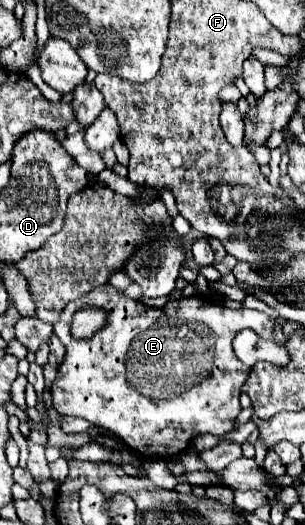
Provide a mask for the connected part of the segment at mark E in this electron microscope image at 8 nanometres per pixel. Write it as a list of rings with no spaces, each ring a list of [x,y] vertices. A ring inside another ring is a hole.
[[[110,283],[100,285],[88,295],[68,303],[60,315],[60,321],[54,325],[54,335],[66,347],[66,355],[50,389],[52,403],[58,413],[66,417],[82,417],[96,427],[110,429],[124,443],[128,443],[130,449],[144,457],[172,457],[184,451],[188,441],[196,435],[226,435],[234,429],[234,419],[240,413],[240,387],[246,381],[248,367],[236,359],[232,339],[244,327],[254,329],[264,339],[272,339],[270,317],[256,309],[230,309],[222,303],[200,299],[198,295],[168,301],[158,309],[144,305],[140,299],[126,297],[122,289],[116,289]],[[86,305],[102,307],[108,321],[90,339],[74,339],[70,333],[72,317]]]

